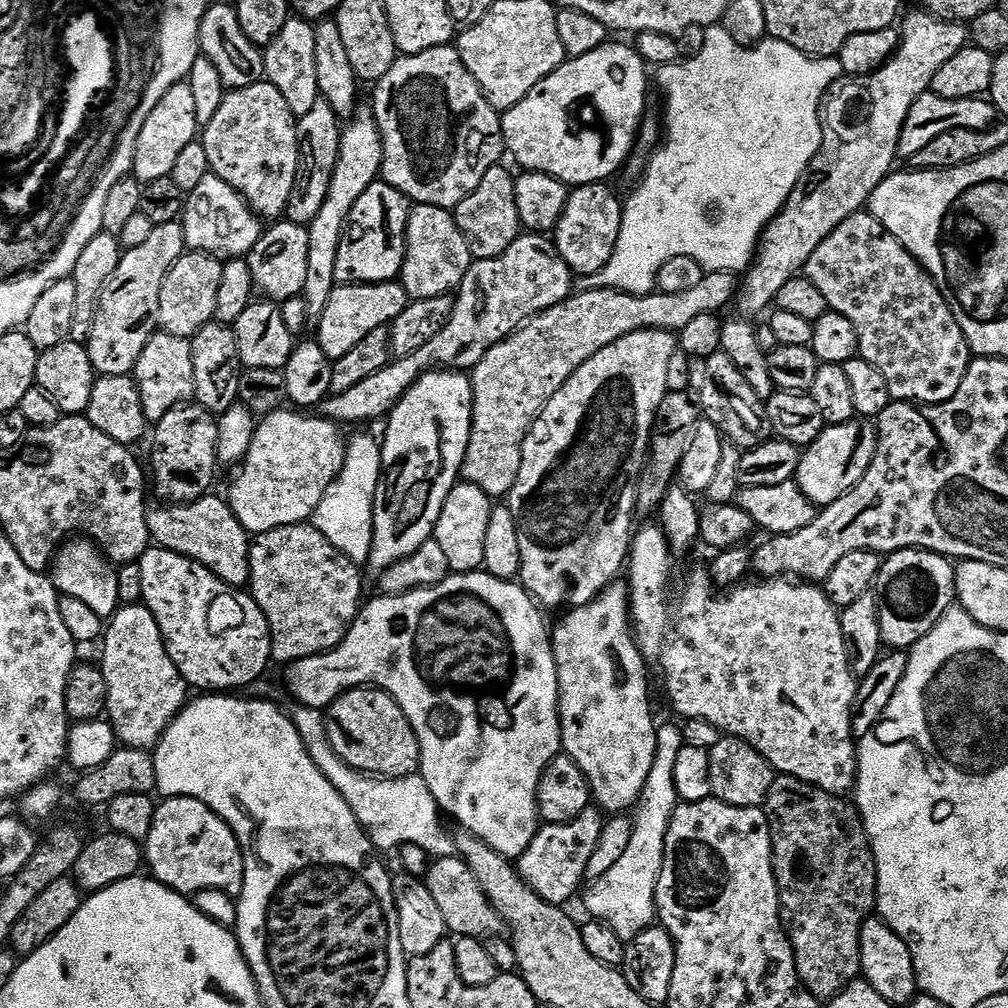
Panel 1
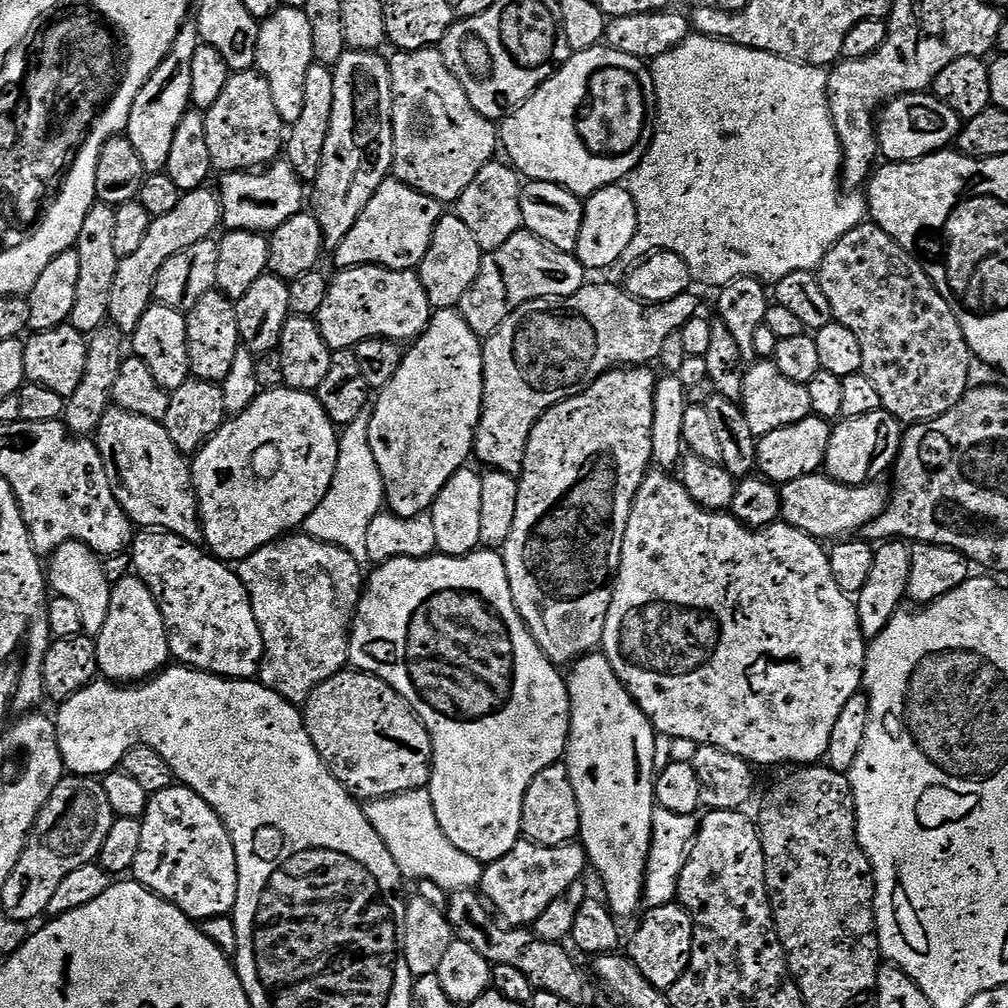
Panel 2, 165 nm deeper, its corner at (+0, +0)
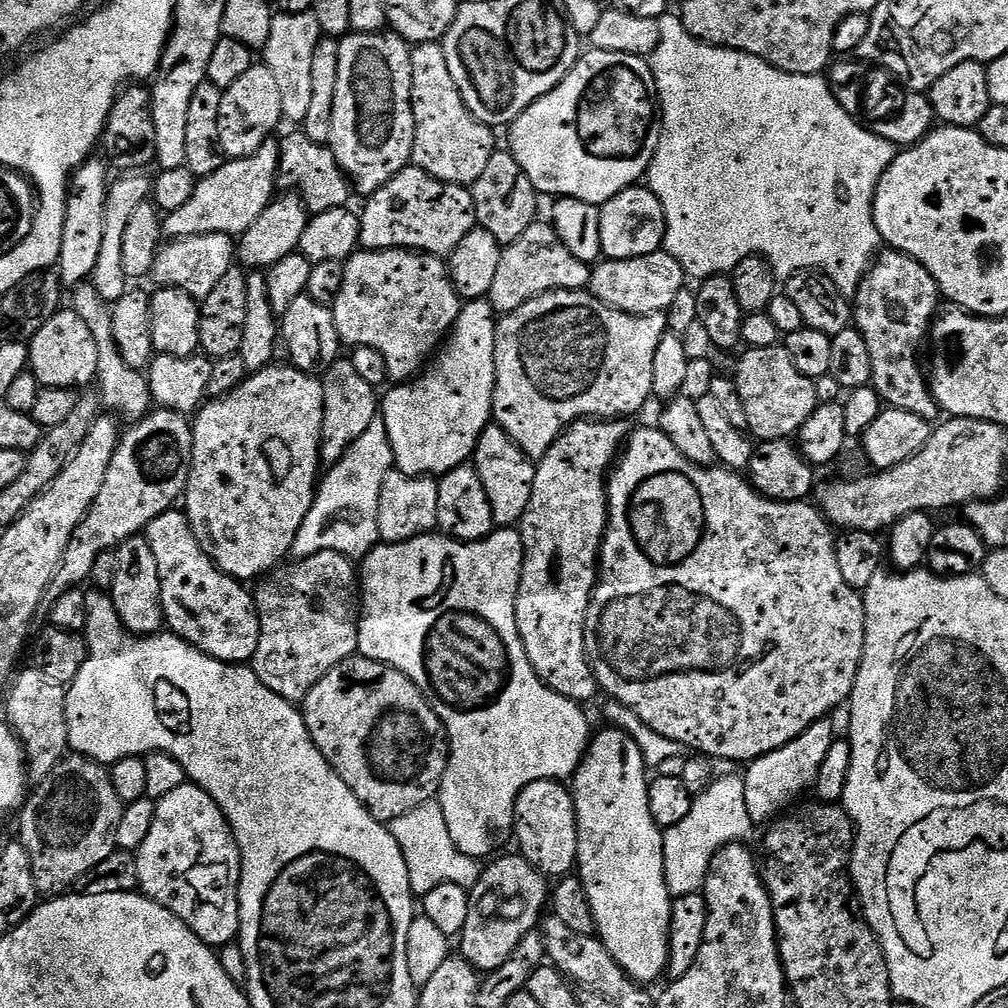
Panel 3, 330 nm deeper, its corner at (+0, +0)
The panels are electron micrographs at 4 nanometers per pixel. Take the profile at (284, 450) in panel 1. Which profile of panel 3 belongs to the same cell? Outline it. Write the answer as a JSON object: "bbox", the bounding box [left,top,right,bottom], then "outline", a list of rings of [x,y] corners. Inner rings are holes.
{"bbox":[182,366,323,582],"outline":[[[265,366],[251,373],[223,398],[209,399],[192,424],[192,458],[182,508],[196,541],[208,544],[208,557],[221,572],[241,582],[263,577],[285,559],[284,555],[291,553],[294,538],[316,500],[318,477],[322,472],[323,383],[315,375],[291,366],[274,367]]]}

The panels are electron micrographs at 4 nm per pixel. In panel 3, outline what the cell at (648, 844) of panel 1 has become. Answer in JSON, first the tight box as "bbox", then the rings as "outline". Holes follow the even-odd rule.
{"bbox":[664,774,754,898],"outline":[[[724,774],[713,779],[707,790],[693,799],[690,814],[686,814],[678,826],[664,832],[664,873],[669,896],[675,898],[700,892],[714,854],[718,854],[718,850],[727,844],[743,841],[744,835],[754,828],[746,812],[744,777],[734,775]]]}

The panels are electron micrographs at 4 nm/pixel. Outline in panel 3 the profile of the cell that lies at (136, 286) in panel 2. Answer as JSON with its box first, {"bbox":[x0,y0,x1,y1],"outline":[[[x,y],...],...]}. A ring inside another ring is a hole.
{"bbox":[163,142,277,238],"outline":[[[269,142],[263,144],[253,156],[246,156],[243,160],[229,159],[221,163],[217,172],[203,177],[197,183],[194,194],[190,202],[186,202],[186,206],[181,206],[163,217],[163,235],[179,238],[221,232],[225,236],[239,237],[273,199],[277,159],[277,145]]]}

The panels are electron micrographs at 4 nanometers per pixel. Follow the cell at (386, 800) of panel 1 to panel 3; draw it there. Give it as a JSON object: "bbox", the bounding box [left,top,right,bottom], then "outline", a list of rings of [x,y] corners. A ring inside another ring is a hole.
{"bbox":[390,802,481,898],"outline":[[[429,802],[410,810],[410,814],[402,814],[402,818],[391,821],[390,833],[393,840],[398,842],[400,855],[406,858],[413,897],[423,898],[428,891],[443,883],[456,883],[470,890],[480,877],[481,861],[477,857],[462,854],[458,846],[454,846],[454,838],[450,838],[450,830],[439,803]]]}

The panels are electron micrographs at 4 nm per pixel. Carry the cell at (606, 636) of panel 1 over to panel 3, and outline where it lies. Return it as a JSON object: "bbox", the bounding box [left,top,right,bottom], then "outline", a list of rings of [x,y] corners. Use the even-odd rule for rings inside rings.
{"bbox":[570,728,673,986],"outline":[[[602,728],[597,736],[595,733],[591,737],[588,750],[570,784],[576,802],[578,875],[594,914],[595,935],[625,975],[648,986],[651,980],[665,975],[668,964],[668,928],[672,924],[673,897],[668,894],[664,873],[664,832],[650,814],[650,776],[646,774],[648,772],[638,744],[620,728]]]}

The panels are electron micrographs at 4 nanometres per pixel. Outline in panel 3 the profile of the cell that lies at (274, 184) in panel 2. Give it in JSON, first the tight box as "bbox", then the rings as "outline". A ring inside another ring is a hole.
{"bbox":[274,130,350,214],"outline":[[[292,130],[284,141],[279,141],[274,184],[277,189],[299,196],[312,214],[343,208],[349,203],[350,181],[338,166],[331,147],[310,142],[302,130]]]}

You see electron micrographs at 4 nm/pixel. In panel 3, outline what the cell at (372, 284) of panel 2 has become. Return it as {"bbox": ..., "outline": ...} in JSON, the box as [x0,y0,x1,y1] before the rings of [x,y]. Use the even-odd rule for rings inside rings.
{"bbox":[331,248,461,382],"outline":[[[385,248],[383,252],[357,250],[348,257],[344,264],[342,290],[331,310],[345,345],[378,350],[388,367],[389,381],[407,382],[429,363],[434,349],[452,331],[461,307],[460,295],[456,293],[448,274],[448,265],[441,257],[402,248]]]}

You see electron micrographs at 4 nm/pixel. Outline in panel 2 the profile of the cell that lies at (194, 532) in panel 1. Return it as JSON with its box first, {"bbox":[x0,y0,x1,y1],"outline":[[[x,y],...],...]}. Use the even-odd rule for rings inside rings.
{"bbox":[99,406,204,543],"outline":[[[110,406],[100,417],[99,439],[109,450],[116,476],[124,488],[117,491],[117,500],[123,506],[128,518],[137,527],[144,530],[172,532],[176,536],[183,536],[185,540],[199,543],[204,531],[204,524],[200,515],[199,496],[191,480],[191,463],[178,450],[169,431],[159,419],[152,419],[144,414],[130,412],[117,406]]]}

